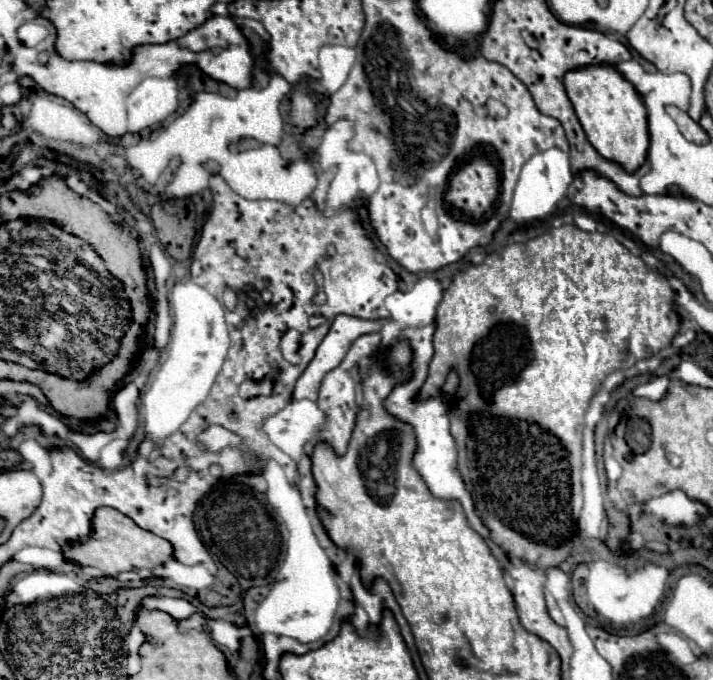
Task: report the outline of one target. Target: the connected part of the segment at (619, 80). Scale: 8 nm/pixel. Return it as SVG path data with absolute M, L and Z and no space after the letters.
M585 65L567 71L565 91L575 107L587 139L605 159L621 163L627 171L639 169L645 163L649 149L647 111L635 87L613 65Z

